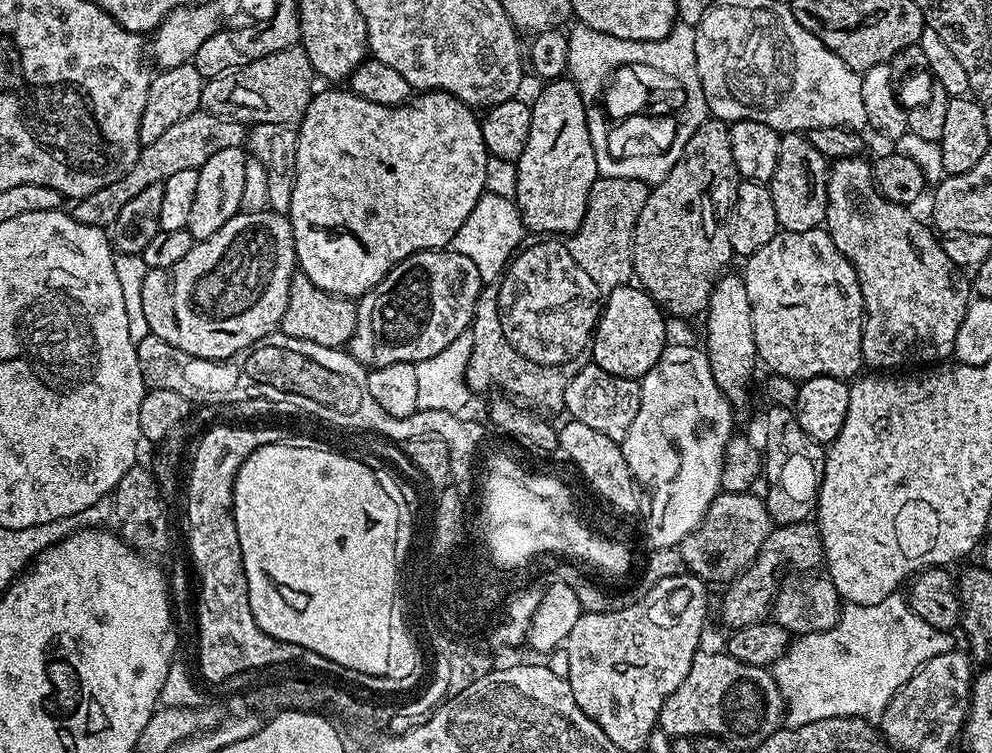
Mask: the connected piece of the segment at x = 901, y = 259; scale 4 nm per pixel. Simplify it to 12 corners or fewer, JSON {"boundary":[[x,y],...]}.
{"boundary":[[860,156],[831,161],[872,370],[947,361],[969,277]]}

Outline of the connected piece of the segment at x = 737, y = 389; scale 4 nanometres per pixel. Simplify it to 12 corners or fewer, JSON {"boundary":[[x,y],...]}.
{"boundary":[[743,275],[715,281],[703,347],[740,410],[758,368]]}

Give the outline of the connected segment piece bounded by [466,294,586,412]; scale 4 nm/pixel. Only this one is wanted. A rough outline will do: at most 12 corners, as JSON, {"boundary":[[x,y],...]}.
{"boundary":[[481,294],[470,331],[466,379],[493,384],[521,405],[564,408],[583,355],[538,365],[516,352],[498,302]]}

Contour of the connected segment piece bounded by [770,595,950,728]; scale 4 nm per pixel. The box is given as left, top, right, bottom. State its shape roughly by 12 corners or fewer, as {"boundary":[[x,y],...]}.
{"boundary":[[907,603],[848,604],[771,665],[791,727],[875,721],[949,651]]}

